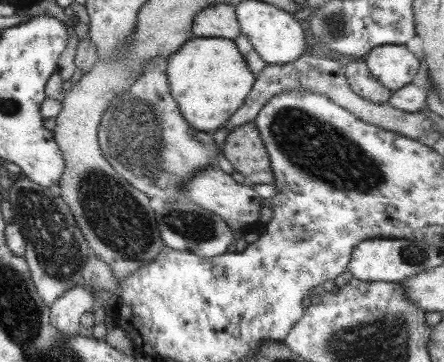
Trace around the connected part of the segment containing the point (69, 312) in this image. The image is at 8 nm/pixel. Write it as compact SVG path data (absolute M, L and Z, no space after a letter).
M77 286L69 288L49 306L51 326L64 336L75 336L79 332L81 314L91 311L93 305L90 289Z

